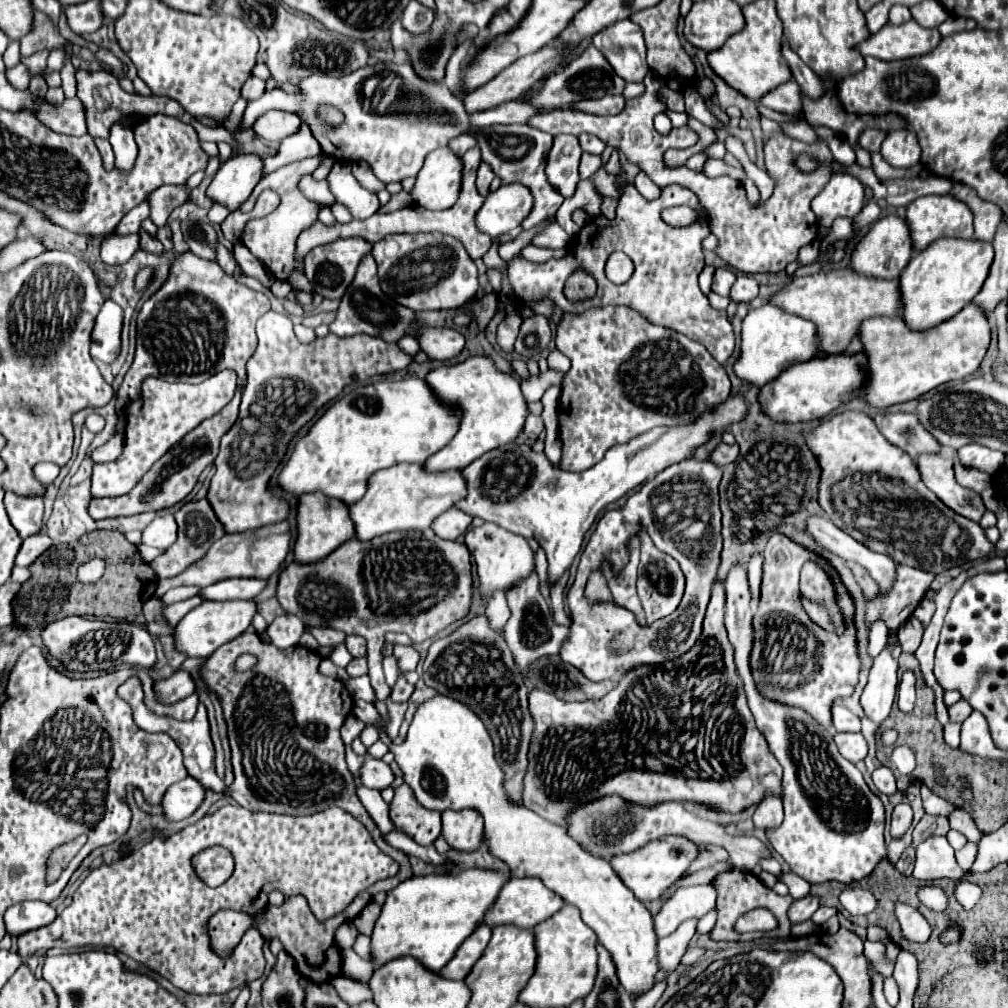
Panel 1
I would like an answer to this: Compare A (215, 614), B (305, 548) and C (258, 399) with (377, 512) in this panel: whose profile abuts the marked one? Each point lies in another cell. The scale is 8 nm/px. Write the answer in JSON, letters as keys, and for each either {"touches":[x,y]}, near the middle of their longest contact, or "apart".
{"A":"apart","B":{"touches":[351,521]},"C":"apart"}

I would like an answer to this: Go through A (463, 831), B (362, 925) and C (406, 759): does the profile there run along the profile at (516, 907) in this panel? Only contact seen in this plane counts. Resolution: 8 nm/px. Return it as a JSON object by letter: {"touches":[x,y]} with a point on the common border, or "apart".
{"A":"apart","B":"apart","C":{"touches":[543,884]}}

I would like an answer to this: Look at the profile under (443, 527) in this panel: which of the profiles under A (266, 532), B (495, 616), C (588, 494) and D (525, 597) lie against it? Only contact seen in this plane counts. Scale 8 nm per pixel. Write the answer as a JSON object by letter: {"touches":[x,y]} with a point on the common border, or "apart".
{"A":"apart","B":"apart","C":{"touches":[464,511]},"D":"apart"}

